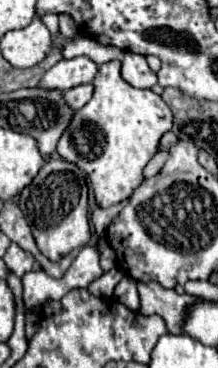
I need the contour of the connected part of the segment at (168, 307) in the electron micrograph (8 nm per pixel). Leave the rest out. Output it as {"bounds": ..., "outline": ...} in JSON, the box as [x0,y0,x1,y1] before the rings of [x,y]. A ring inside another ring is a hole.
{"bounds":[136,280,198,334],"outline":[[[136,280],[136,286],[140,292],[140,302],[142,302],[140,314],[144,314],[144,316],[158,314],[166,322],[166,328],[170,334],[180,334],[186,306],[198,302],[198,298],[160,288],[160,284],[156,284],[156,282]]]}

